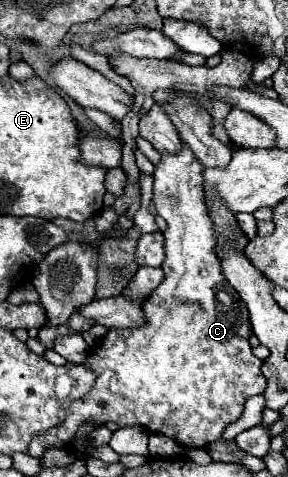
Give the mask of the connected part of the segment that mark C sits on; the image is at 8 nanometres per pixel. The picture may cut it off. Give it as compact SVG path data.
M184 146L180 154L164 154L162 162L156 166L154 172L154 206L156 212L168 222L164 230L164 252L166 260L162 270L166 274L164 282L150 294L150 298L142 304L146 314L146 324L134 330L122 328L106 328L106 326L92 326L84 334L86 344L94 346L86 358L86 366L94 370L96 384L86 394L86 398L76 400L68 408L66 422L54 428L54 432L40 434L32 444L28 454L40 458L48 446L58 444L60 440L66 442L76 434L78 426L88 422L94 426L102 426L106 422L116 422L118 426L142 426L148 432L164 434L186 448L204 448L210 442L216 442L224 428L236 422L244 410L244 402L266 390L266 378L260 372L262 360L252 354L248 336L252 334L250 318L246 304L238 298L238 292L226 282L218 256L214 252L216 236L212 230L210 216L206 212L204 202L204 180L202 180L202 164L190 156L190 148Z

